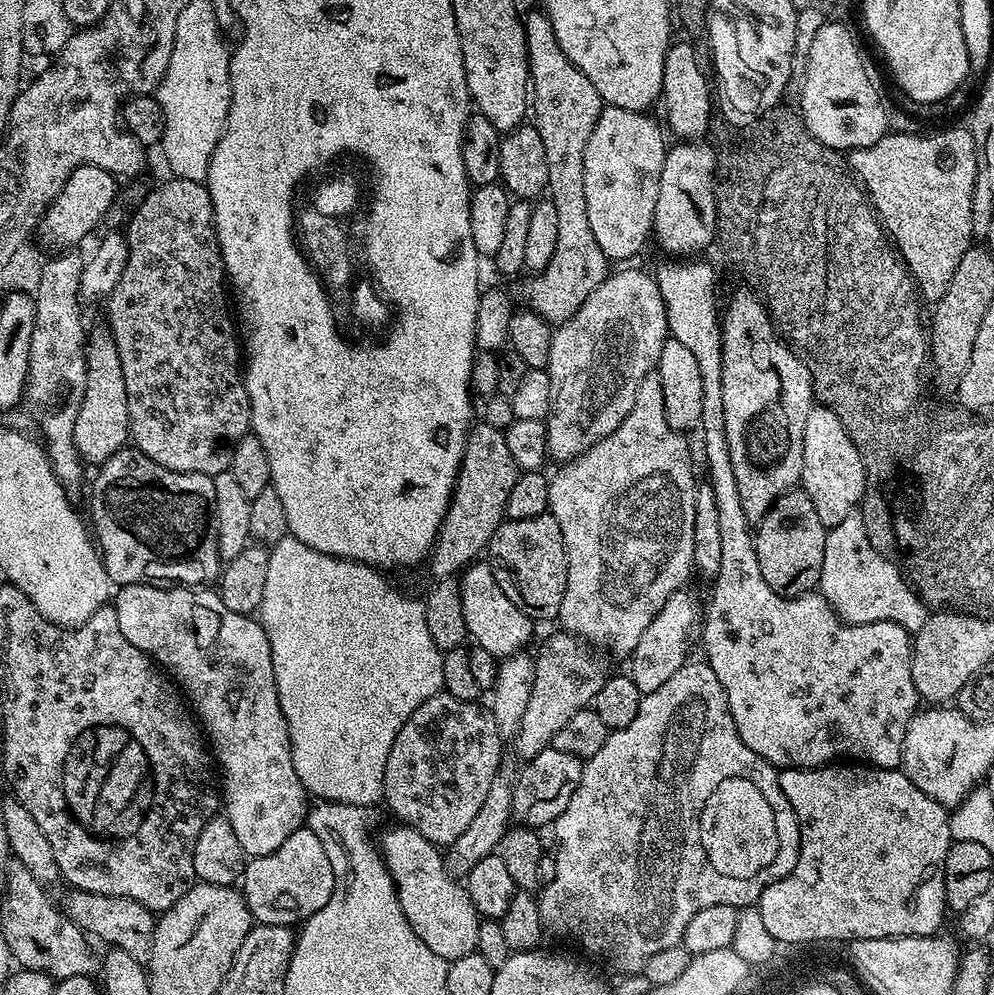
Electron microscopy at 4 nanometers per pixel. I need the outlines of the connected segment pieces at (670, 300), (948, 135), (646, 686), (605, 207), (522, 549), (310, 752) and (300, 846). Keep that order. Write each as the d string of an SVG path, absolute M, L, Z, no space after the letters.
M680 258L668 259L672 260L658 265L654 269L654 275L656 285L662 294L662 300L666 306L666 318L668 319L668 331L671 339L682 342L682 346L686 346L686 350L690 350L690 354L694 354L694 359L698 361L698 370L701 371L702 411L698 432L699 435L702 434L704 460L708 463L708 476L706 478L712 485L716 501L718 502L718 531L722 538L722 566L718 566L716 579L711 581L712 601L708 604L708 617L705 615L702 620L702 627L704 626L704 652L708 655L705 656L706 663L712 667L714 674L718 674L718 682L722 682L722 690L726 694L726 702L730 706L730 714L734 718L734 726L738 730L742 742L746 742L746 746L750 746L750 750L754 750L754 754L766 758L766 762L770 762L773 768L777 770L786 768L818 768L831 765L837 758L855 758L857 761L867 762L874 768L899 769L901 767L902 750L904 749L906 726L911 722L912 717L916 715L922 704L918 690L914 686L914 678L912 677L913 637L902 626L898 626L894 622L886 622L885 620L882 622L870 622L869 624L845 624L837 616L835 610L828 605L828 599L821 596L819 591L809 591L800 596L780 596L763 581L762 573L758 566L758 558L755 556L754 532L740 502L740 491L736 481L737 465L730 462L730 446L726 442L725 402L722 398L721 380L722 338L720 337L720 326L722 316L718 311L718 304L716 308L716 272L708 264L692 264L696 262L685 262Z
M967 127L948 128L933 136L911 136L908 132L889 131L888 135L874 142L874 146L857 148L851 153L850 168L870 197L884 231L911 272L917 293L925 301L940 300L942 294L946 294L946 286L950 286L950 277L958 262L962 262L962 254L966 254L966 250L974 244L970 198L974 194L976 155L974 138L970 138Z
M680 589L666 600L666 605L655 615L654 621L646 626L645 633L638 638L638 643L628 657L631 677L641 695L653 693L658 687L676 674L684 663L687 663L688 642L694 630L694 624L699 623L698 604L687 589Z
M605 106L600 111L600 117L594 126L594 134L590 134L590 142L586 142L584 155L586 218L590 218L590 230L594 230L594 238L598 241L598 246L602 246L602 254L606 254L612 262L631 261L628 259L638 255L643 250L644 243L653 235L654 206L658 202L658 182L662 178L666 132L650 117L651 115L642 112Z
M551 514L522 518L505 519L494 530L486 549L486 563L494 570L502 594L522 610L529 620L555 621L560 615L562 598L566 594L566 554L564 539L558 522Z
M283 536L277 544L271 545L266 566L266 590L262 590L262 602L258 619L266 630L266 638L270 642L272 661L274 662L274 682L280 709L290 734L294 774L302 782L305 793L316 800L333 800L343 804L373 806L380 804L384 795L384 775L386 774L386 758L390 758L390 746L394 746L394 738L398 738L398 730L422 706L422 702L431 696L441 695L444 679L442 678L442 662L444 653L434 646L434 638L430 638L430 629L426 626L426 610L423 599L415 600L412 596L403 596L383 571L371 564L359 564L356 560L343 560L340 556L331 556L325 552L306 546L306 542L298 542L293 536Z
M302 826L278 850L253 856L245 863L242 891L256 924L296 926L330 902L330 894L334 894L334 870L330 870L330 858L326 858L322 842L308 827Z

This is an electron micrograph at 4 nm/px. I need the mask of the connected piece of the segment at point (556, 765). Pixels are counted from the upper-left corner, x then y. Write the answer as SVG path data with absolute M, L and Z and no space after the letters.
M551 746L542 751L523 765L520 777L515 777L512 785L512 817L513 821L537 830L543 824L551 825L566 810L566 802L578 790L578 782L582 778L583 763L579 756L566 754Z

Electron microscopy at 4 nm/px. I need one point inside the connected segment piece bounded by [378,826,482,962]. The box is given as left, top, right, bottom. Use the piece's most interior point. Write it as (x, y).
(438, 906)

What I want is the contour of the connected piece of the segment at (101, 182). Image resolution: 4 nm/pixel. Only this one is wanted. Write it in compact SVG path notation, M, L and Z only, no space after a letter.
M93 164L78 166L78 170L74 170L74 174L68 176L68 181L44 211L44 216L39 222L38 236L44 239L43 247L68 250L78 246L74 244L82 243L95 228L101 227L106 210L110 210L117 195L118 180L112 173Z

